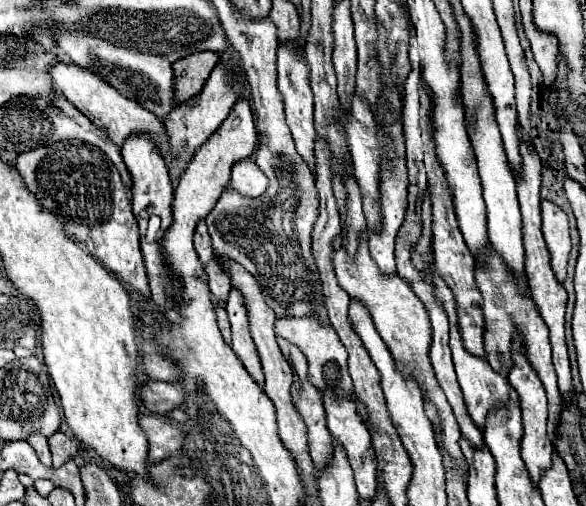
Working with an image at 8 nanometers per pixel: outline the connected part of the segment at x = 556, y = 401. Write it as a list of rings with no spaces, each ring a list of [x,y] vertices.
[[[488,245],[486,247],[486,259],[478,261],[476,259],[476,269],[474,269],[474,279],[476,285],[484,297],[484,317],[486,317],[486,331],[484,331],[484,347],[486,347],[486,359],[492,365],[494,371],[498,371],[502,377],[508,377],[508,371],[512,367],[512,357],[510,357],[510,345],[512,345],[512,335],[514,331],[522,331],[524,335],[524,349],[530,365],[538,373],[546,393],[548,393],[548,405],[550,405],[550,415],[548,415],[548,435],[554,439],[554,415],[558,415],[558,407],[562,403],[558,383],[556,383],[556,371],[550,359],[550,339],[548,339],[548,327],[544,319],[540,317],[538,307],[534,305],[534,299],[530,295],[530,289],[522,289],[522,283],[510,275],[510,267],[502,263],[502,257]]]

